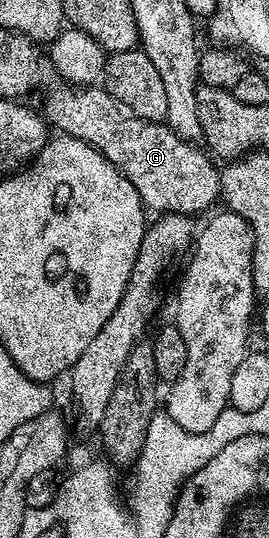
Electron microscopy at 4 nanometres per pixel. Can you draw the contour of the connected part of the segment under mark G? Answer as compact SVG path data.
M59 82L56 88L48 90L41 112L56 133L77 138L98 150L135 187L137 194L143 199L144 209L151 211L152 208L155 214L192 217L195 212L205 211L214 200L216 203L220 199L220 169L217 164L215 168L216 161L202 147L196 146L192 141L181 139L166 123L142 120L139 116L133 116L125 102L117 102L117 98L113 98L113 94L109 94L102 86L75 87L66 82Z

